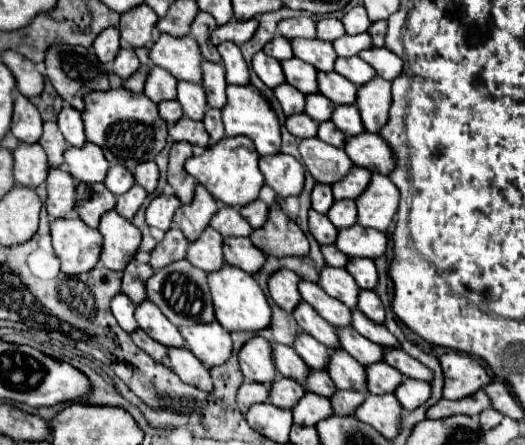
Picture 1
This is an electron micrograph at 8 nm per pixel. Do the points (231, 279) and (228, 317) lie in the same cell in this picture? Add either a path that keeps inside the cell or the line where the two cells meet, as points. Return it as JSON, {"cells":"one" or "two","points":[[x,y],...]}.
{"cells":"one","points":[[236,300]]}

